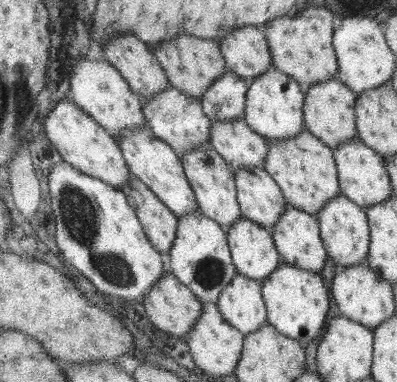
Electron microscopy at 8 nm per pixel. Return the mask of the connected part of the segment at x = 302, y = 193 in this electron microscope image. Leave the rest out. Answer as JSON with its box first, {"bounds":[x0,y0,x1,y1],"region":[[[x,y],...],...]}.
{"bounds":[262,128,341,214],"region":[[[306,128],[288,139],[267,140],[270,148],[262,167],[275,178],[287,203],[309,214],[317,214],[328,202],[341,194],[334,149]]]}

